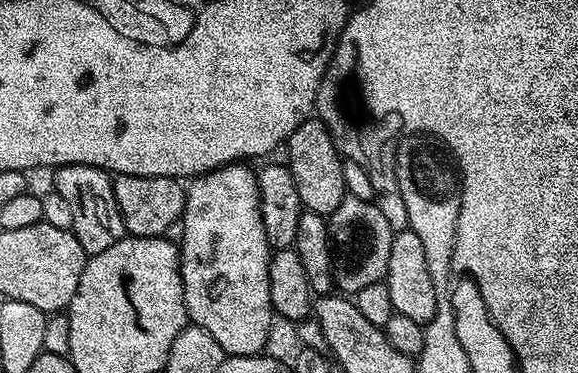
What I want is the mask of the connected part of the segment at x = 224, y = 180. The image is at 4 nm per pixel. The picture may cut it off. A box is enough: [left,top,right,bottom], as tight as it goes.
[178,163,274,357]

